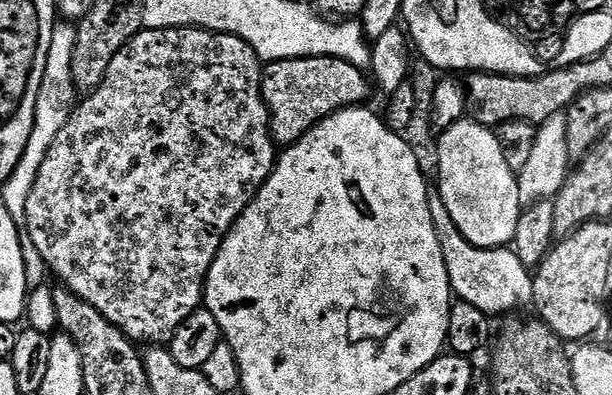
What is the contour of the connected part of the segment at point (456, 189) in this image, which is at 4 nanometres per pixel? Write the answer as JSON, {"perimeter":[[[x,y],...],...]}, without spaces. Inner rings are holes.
{"perimeter":[[[464,119],[451,127],[444,128],[437,142],[436,156],[441,175],[439,193],[445,203],[446,214],[451,216],[459,226],[462,235],[473,246],[485,249],[510,246],[518,233],[525,204],[520,191],[518,174],[506,159],[500,136],[492,128],[471,119]]]}

